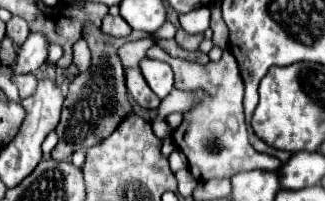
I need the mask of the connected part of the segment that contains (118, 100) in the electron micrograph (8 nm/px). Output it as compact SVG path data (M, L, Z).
M85 25L83 39L87 41L87 45L91 49L93 59L91 59L89 71L81 73L69 85L69 93L63 101L61 121L57 125L59 143L51 151L53 159L63 161L63 159L69 159L77 149L89 149L91 145L97 145L99 141L103 141L117 129L117 125L123 121L123 117L127 113L131 113L127 87L125 87L125 75L123 75L125 71L117 57L117 47L121 47L127 41L135 41L135 39L143 39L143 37L149 37L149 35L145 35L143 31L133 31L129 37L115 39L111 35L101 33L101 29L97 29L95 25Z

